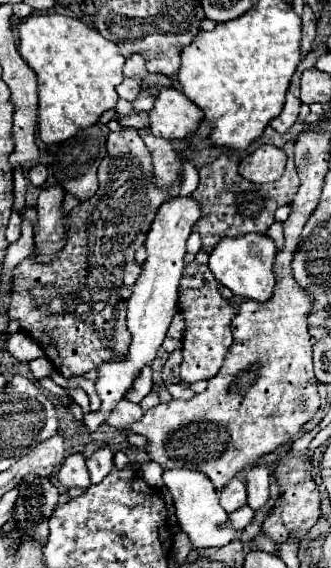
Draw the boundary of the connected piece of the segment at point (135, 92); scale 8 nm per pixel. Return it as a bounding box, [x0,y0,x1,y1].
[117,77,143,101]

